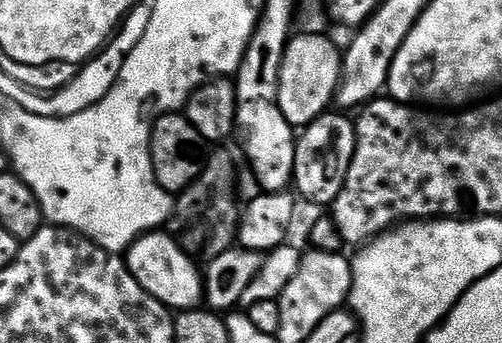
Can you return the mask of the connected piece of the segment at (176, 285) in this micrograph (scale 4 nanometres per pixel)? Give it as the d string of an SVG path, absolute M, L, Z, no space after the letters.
M151 232L142 234L125 251L126 266L136 276L136 284L148 292L160 304L164 304L172 312L197 310L204 302L204 274L188 255L182 251L182 246L166 232Z

